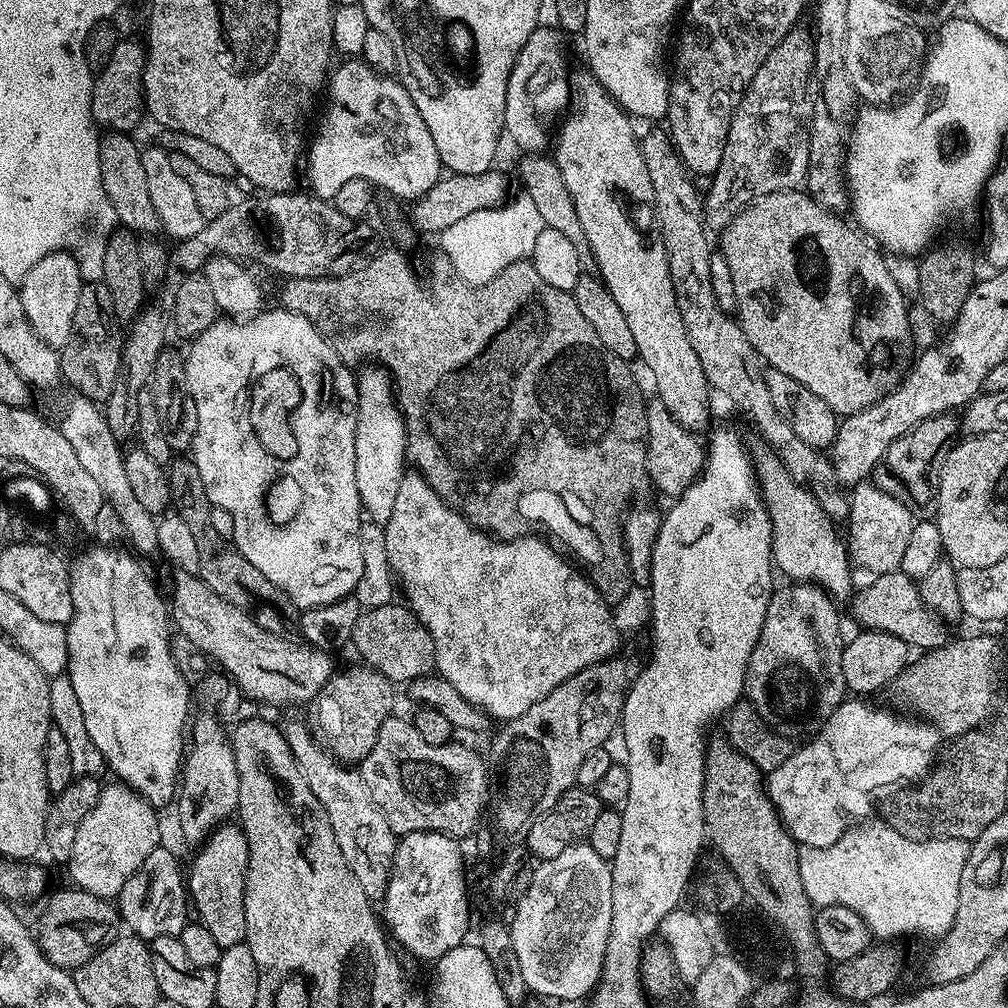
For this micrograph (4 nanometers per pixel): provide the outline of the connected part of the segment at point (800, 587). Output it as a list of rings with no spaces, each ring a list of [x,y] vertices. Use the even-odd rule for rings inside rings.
[[[788,582],[785,583],[785,585],[785,588],[777,587],[775,591],[773,591],[772,601],[766,612],[766,622],[762,624],[762,634],[756,643],[754,654],[750,654],[748,672],[744,675],[744,687],[746,689],[747,699],[753,707],[755,715],[759,717],[759,719],[761,716],[766,723],[773,724],[773,726],[777,728],[773,728],[777,733],[783,734],[788,738],[793,738],[792,736],[798,735],[799,732],[809,731],[808,733],[811,733],[817,725],[828,720],[830,714],[834,714],[834,710],[838,710],[838,706],[846,698],[848,686],[846,684],[846,678],[842,672],[842,654],[844,653],[846,636],[843,636],[843,634],[840,633],[840,616],[836,613],[837,605],[823,589],[807,582]]]

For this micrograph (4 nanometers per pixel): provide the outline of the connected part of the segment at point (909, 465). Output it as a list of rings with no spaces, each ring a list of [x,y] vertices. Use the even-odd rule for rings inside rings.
[[[955,411],[939,412],[936,416],[918,422],[909,432],[902,434],[902,438],[893,442],[890,450],[884,456],[883,463],[886,468],[888,464],[889,470],[904,483],[909,496],[907,499],[917,509],[918,507],[928,508],[928,510],[935,509],[936,495],[940,489],[940,465],[943,464],[948,449],[961,435],[959,432],[962,432],[961,417]]]

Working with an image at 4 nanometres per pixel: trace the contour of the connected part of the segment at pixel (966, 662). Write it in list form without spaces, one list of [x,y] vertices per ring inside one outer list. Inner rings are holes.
[[[992,636],[955,640],[925,651],[917,664],[916,661],[909,663],[902,684],[928,711],[927,717],[934,721],[943,735],[945,732],[952,738],[959,738],[973,729],[979,729],[989,719],[988,711],[996,700],[996,655],[1000,648]]]

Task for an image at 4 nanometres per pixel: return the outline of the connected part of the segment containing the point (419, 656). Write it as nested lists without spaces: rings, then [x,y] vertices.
[[[393,602],[386,606],[367,609],[355,624],[352,646],[367,667],[378,670],[395,684],[407,684],[435,671],[436,650],[430,632],[405,603]]]

